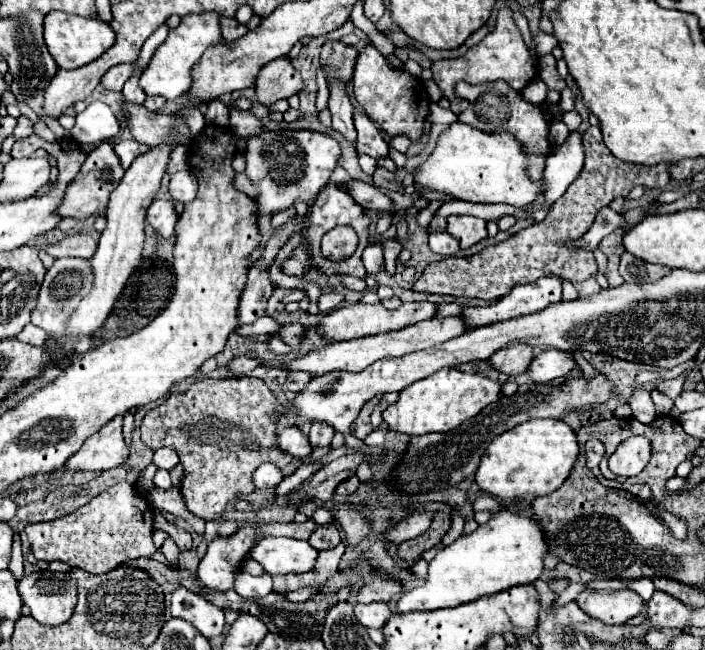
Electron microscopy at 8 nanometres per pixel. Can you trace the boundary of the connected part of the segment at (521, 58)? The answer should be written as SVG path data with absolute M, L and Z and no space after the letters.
M509 7L499 9L497 15L497 25L495 29L475 47L471 47L463 57L459 59L445 59L445 61L435 61L431 65L433 71L433 79L435 83L441 87L443 95L451 101L451 111L453 113L463 113L467 109L467 101L455 95L455 83L459 81L467 81L471 85L477 83L485 83L485 81L497 81L497 79L505 79L509 81L509 85L517 91L521 91L535 75L537 75L537 63L535 59L531 59L527 45L523 43L523 37L513 21L513 11Z

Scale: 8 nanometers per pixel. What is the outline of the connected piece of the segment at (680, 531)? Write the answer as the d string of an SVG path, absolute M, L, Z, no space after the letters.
M657 507L657 511L659 511L661 519L665 519L665 523L669 525L671 533L673 533L677 539L685 539L685 537L687 537L687 523L685 523L683 519L679 519L679 517L673 515L673 513L665 513L665 511L659 509L659 507Z

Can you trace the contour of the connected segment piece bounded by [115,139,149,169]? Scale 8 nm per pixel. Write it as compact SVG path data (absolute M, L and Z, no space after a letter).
M135 139L115 143L115 153L119 155L123 169L129 169L129 165L133 163L133 159L135 159L137 155L145 153L145 151L149 151L149 147L145 147L145 145L141 145L141 143L137 143Z

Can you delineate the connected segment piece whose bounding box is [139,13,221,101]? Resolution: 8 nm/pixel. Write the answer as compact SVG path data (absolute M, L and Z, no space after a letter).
M191 13L181 19L181 25L169 29L167 39L153 53L147 69L141 73L139 85L147 95L163 95L167 101L181 97L191 85L191 69L207 47L221 41L221 29L217 13Z

